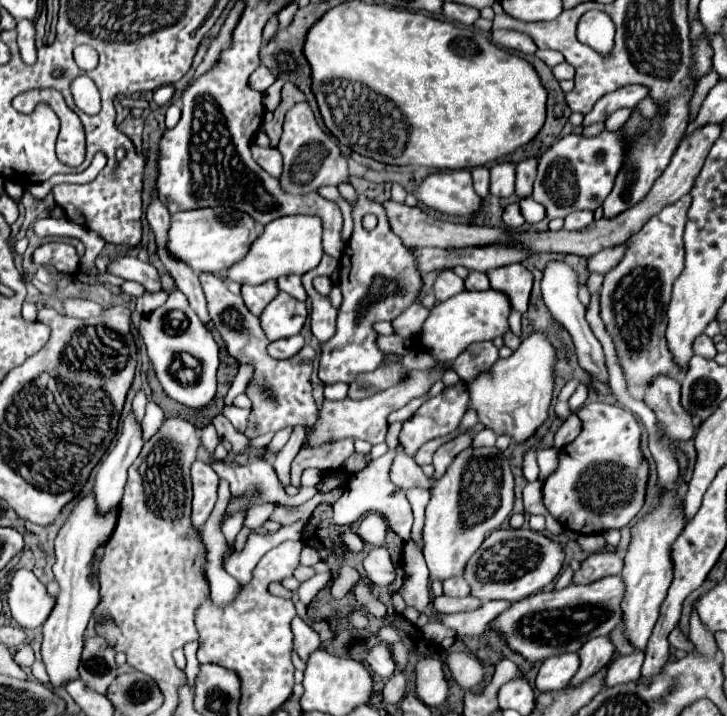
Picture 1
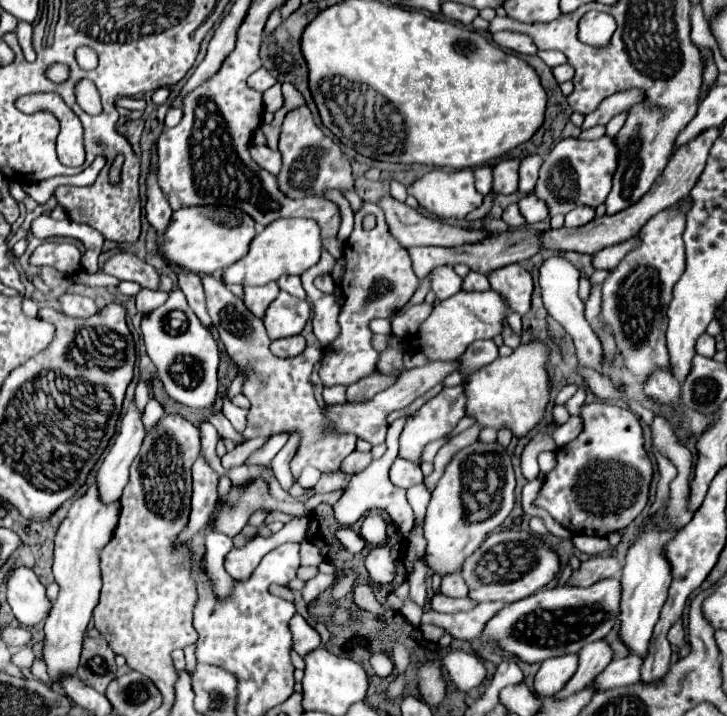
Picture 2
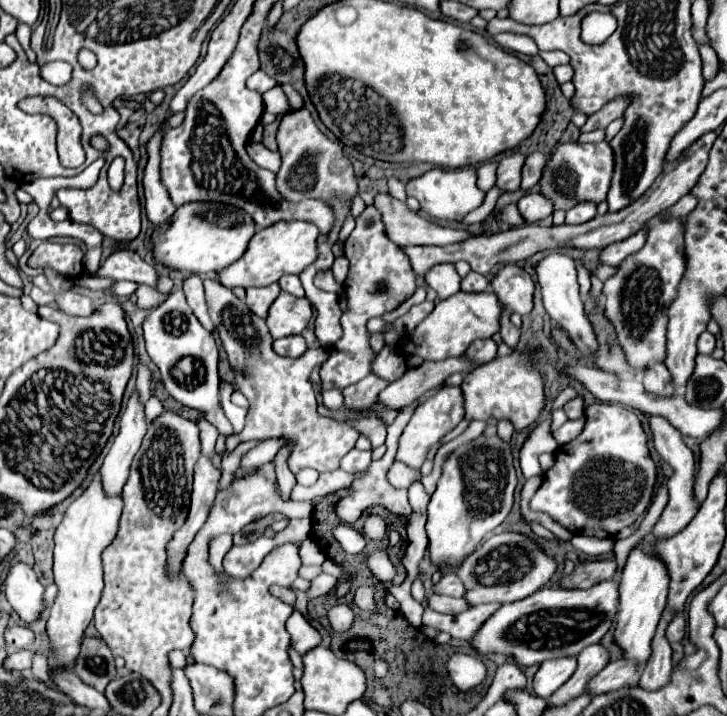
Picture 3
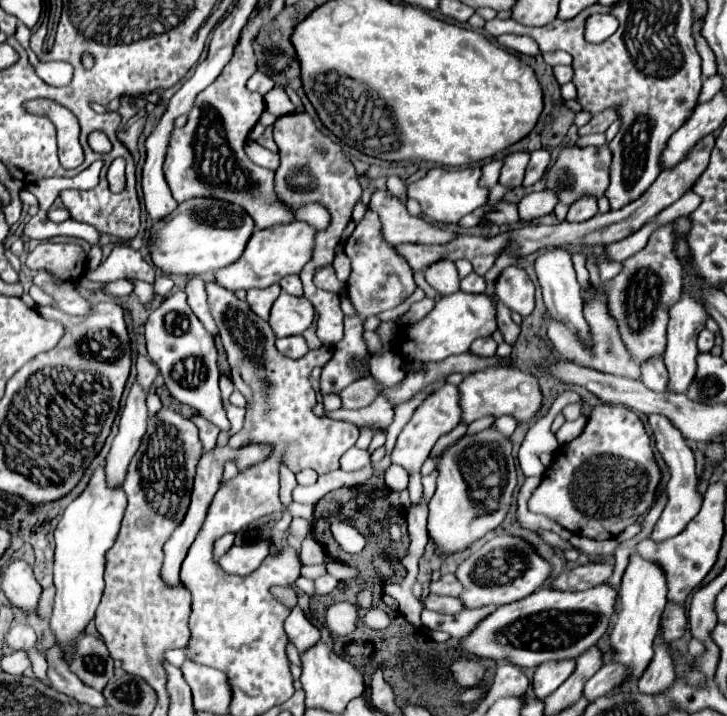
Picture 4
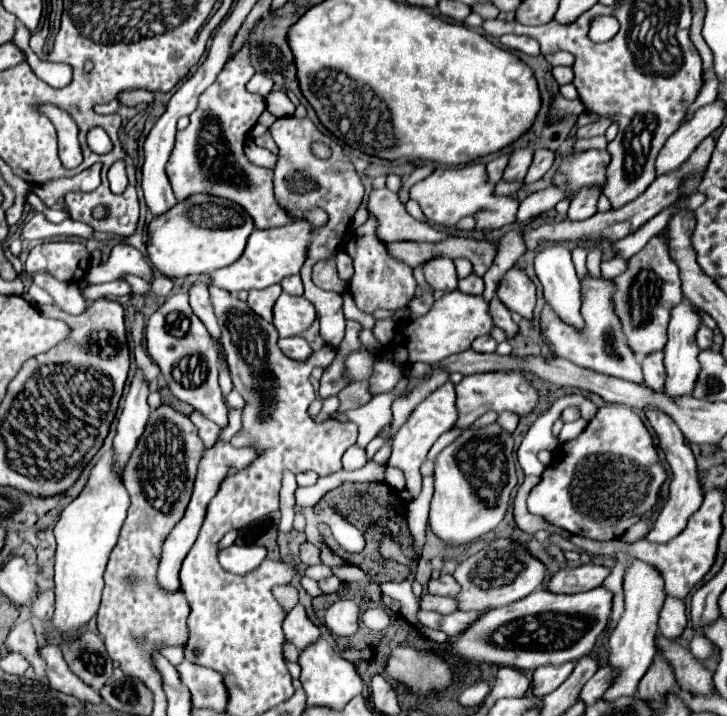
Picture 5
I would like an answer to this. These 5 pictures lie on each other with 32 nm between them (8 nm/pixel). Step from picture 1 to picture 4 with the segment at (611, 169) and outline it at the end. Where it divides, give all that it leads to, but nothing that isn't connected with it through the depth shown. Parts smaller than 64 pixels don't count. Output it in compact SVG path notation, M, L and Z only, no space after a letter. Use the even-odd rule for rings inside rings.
M594 146L564 148L564 150L560 150L560 156L556 158L554 166L550 166L550 170L548 170L548 188L556 190L560 194L560 202L564 202L568 206L584 194L592 194L592 196L600 198L600 196L604 196L604 192L608 188L610 160L612 160L612 154L610 154L608 146L602 146L602 148L594 148Z

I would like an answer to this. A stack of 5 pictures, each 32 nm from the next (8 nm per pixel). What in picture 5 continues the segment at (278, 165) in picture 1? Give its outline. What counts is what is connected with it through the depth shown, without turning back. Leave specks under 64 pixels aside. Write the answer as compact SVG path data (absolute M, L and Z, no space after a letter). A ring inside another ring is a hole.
M248 142L248 144L246 144L244 154L248 156L248 160L250 160L252 164L264 166L264 168L274 168L274 166L276 166L276 160L278 160L270 150L260 148L260 146L256 146L254 142Z

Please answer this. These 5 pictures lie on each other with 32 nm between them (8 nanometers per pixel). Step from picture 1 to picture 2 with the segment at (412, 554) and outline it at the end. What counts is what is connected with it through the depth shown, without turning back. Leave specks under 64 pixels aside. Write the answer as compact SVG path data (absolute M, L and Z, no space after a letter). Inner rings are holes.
M422 560L416 562L414 574L408 576L408 578L410 578L410 580L408 580L408 582L410 582L410 598L412 598L416 604L424 606L424 604L428 602L428 598L426 598L426 584L424 584L426 568L422 566Z

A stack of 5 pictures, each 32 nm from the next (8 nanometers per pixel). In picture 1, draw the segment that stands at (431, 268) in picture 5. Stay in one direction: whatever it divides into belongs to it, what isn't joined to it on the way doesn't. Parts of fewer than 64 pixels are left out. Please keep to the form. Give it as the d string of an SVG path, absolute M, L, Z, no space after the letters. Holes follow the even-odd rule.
M440 270L438 278L434 282L434 294L438 300L448 300L450 296L458 294L464 290L464 280L456 276L452 270Z

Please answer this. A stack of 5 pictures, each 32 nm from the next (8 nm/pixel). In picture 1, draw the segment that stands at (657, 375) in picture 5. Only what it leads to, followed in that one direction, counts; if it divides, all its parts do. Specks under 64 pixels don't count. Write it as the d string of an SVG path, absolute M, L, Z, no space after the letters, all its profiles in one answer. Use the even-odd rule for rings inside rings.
M656 376L648 388L644 388L644 400L656 412L656 418L664 424L668 436L674 442L686 442L694 436L692 420L680 406L680 382L668 376Z

